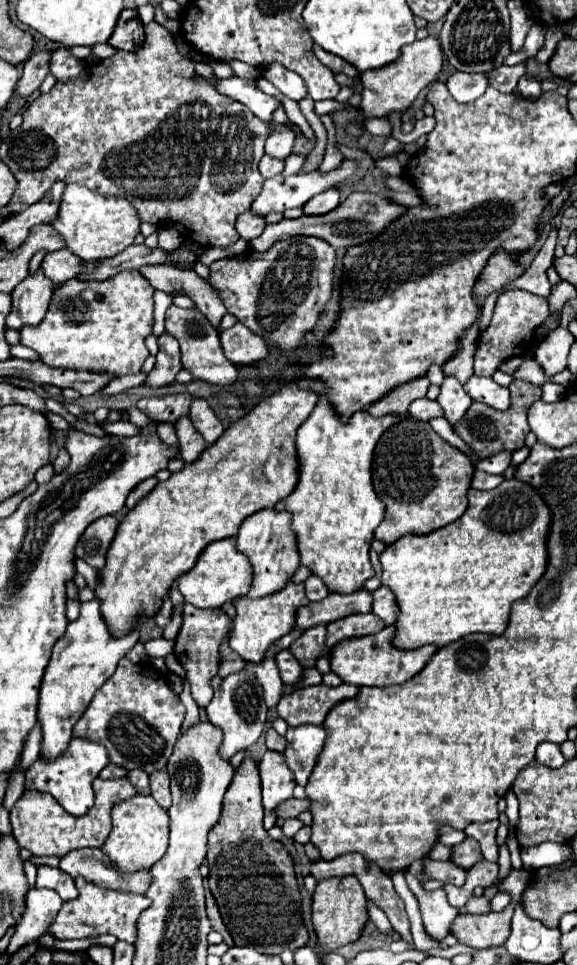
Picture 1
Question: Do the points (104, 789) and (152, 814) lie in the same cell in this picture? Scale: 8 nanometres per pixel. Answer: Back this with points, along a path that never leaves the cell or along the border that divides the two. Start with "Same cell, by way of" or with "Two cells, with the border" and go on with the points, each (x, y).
Two cells, with the border (102, 848), (103, 844), (105, 843), (105, 840), (109, 837), (110, 831), (112, 830), (111, 812), (113, 806), (117, 804), (117, 802), (138, 795)

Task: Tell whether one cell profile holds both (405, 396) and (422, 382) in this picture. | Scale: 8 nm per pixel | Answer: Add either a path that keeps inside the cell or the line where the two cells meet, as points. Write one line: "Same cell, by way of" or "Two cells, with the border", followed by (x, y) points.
Same cell, by way of (411, 388)

